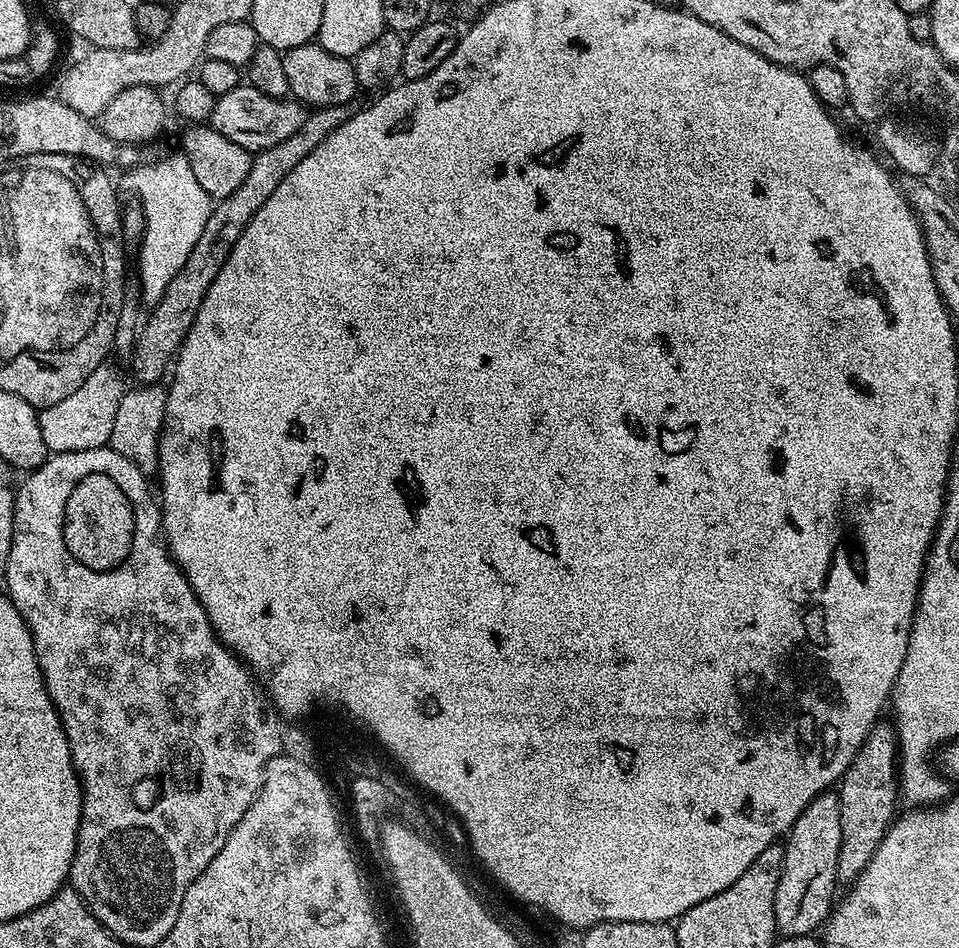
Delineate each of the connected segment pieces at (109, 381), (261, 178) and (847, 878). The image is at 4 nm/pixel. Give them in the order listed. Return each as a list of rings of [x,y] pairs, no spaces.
[[[110,362],[100,364],[98,369],[86,378],[86,382],[68,398],[37,413],[42,438],[49,453],[76,453],[103,448],[109,443],[116,412],[124,393],[124,386],[111,364]]]
[[[351,103],[309,111],[302,126],[298,126],[298,131],[290,134],[290,138],[278,142],[278,146],[270,146],[253,155],[246,182],[242,182],[242,186],[238,186],[234,194],[230,194],[213,207],[210,218],[206,218],[206,227],[202,229],[198,242],[194,242],[194,250],[190,250],[190,258],[186,258],[182,270],[178,270],[178,274],[170,278],[166,294],[162,294],[158,303],[151,307],[149,312],[152,313],[149,314],[148,321],[141,326],[140,333],[135,333],[130,359],[132,376],[137,380],[137,385],[159,385],[165,379],[170,361],[184,344],[190,326],[194,326],[194,318],[198,318],[198,310],[202,306],[202,298],[206,298],[206,290],[210,290],[210,282],[218,278],[218,270],[222,270],[226,258],[230,258],[230,250],[234,250],[234,242],[238,242],[250,218],[254,218],[262,202],[266,202],[266,198],[270,198],[270,194],[278,190],[278,182],[282,182],[282,178],[286,178],[286,174],[290,174],[290,170],[294,170],[294,166],[298,166],[298,162],[302,162],[302,158],[306,158],[310,150],[322,146],[322,142],[330,138],[330,134],[334,134],[338,126],[342,126],[351,118],[353,111]]]
[[[877,722],[872,727],[858,754],[854,754],[854,762],[850,762],[838,781],[842,810],[842,846],[838,846],[836,878],[844,886],[851,885],[862,874],[862,870],[866,870],[898,812],[898,741],[895,727],[891,723],[884,723]]]

